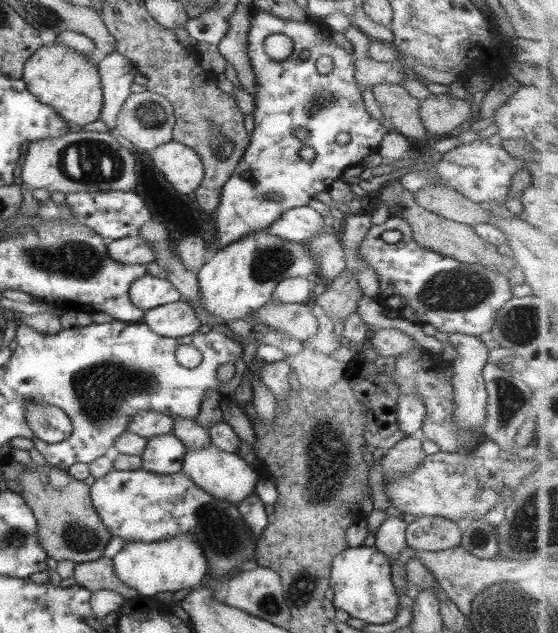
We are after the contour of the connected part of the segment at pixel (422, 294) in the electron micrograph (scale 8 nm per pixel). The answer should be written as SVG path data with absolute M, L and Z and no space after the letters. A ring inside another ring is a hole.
M388 217L381 225L372 225L366 239L360 243L358 254L374 268L380 291L377 302L384 308L398 312L400 319L415 324L430 324L447 334L479 337L490 332L496 324L498 311L517 294L519 281L482 264L467 264L422 247L412 239L408 221ZM384 231L400 231L402 239L395 244L382 240Z

